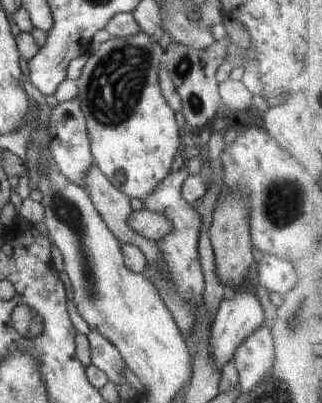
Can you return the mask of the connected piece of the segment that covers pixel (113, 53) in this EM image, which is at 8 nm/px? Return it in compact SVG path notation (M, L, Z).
M141 30L140 33L136 34L134 37L125 37L124 39L115 39L111 37L98 47L91 47L89 58L83 66L81 77L77 80L77 98L80 100L81 110L86 118L86 129L88 137L90 138L90 149L94 158L94 164L101 169L101 172L107 177L107 180L109 180L117 190L120 190L130 199L137 198L137 200L141 200L142 202L155 192L155 189L164 178L169 176L173 158L175 158L175 154L177 154L181 145L177 123L175 123L175 112L163 98L158 79L158 70L160 66L162 66L164 58L165 53L163 49L161 49L159 43L154 43L147 34Z

